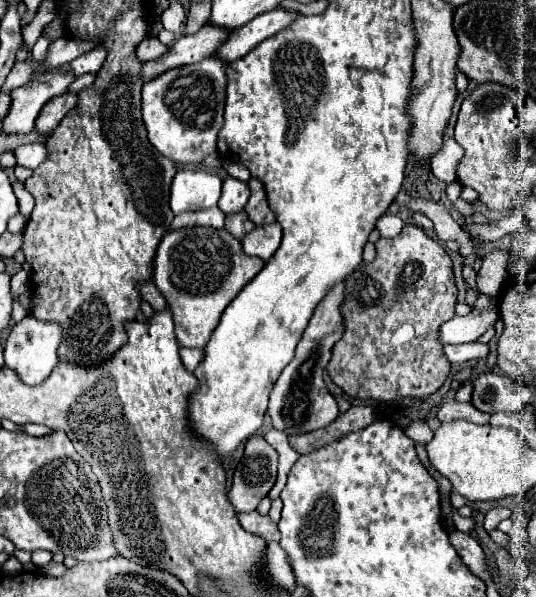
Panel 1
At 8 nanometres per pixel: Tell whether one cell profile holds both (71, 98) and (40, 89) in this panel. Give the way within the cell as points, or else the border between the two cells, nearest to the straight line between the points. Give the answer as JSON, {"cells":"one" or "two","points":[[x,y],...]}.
{"cells":"two","points":[[35,129],[36,120],[38,119],[38,116],[40,115],[42,108],[52,98],[64,95],[67,91],[69,91]]}

